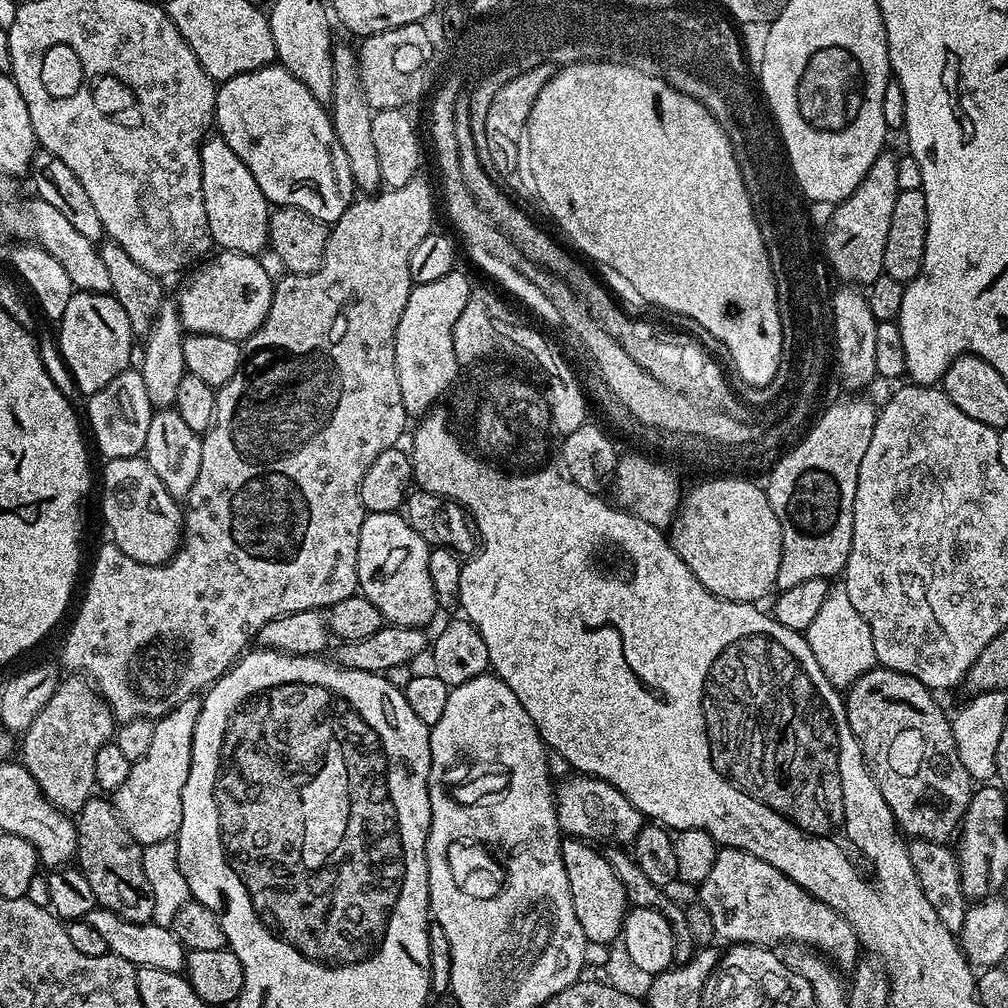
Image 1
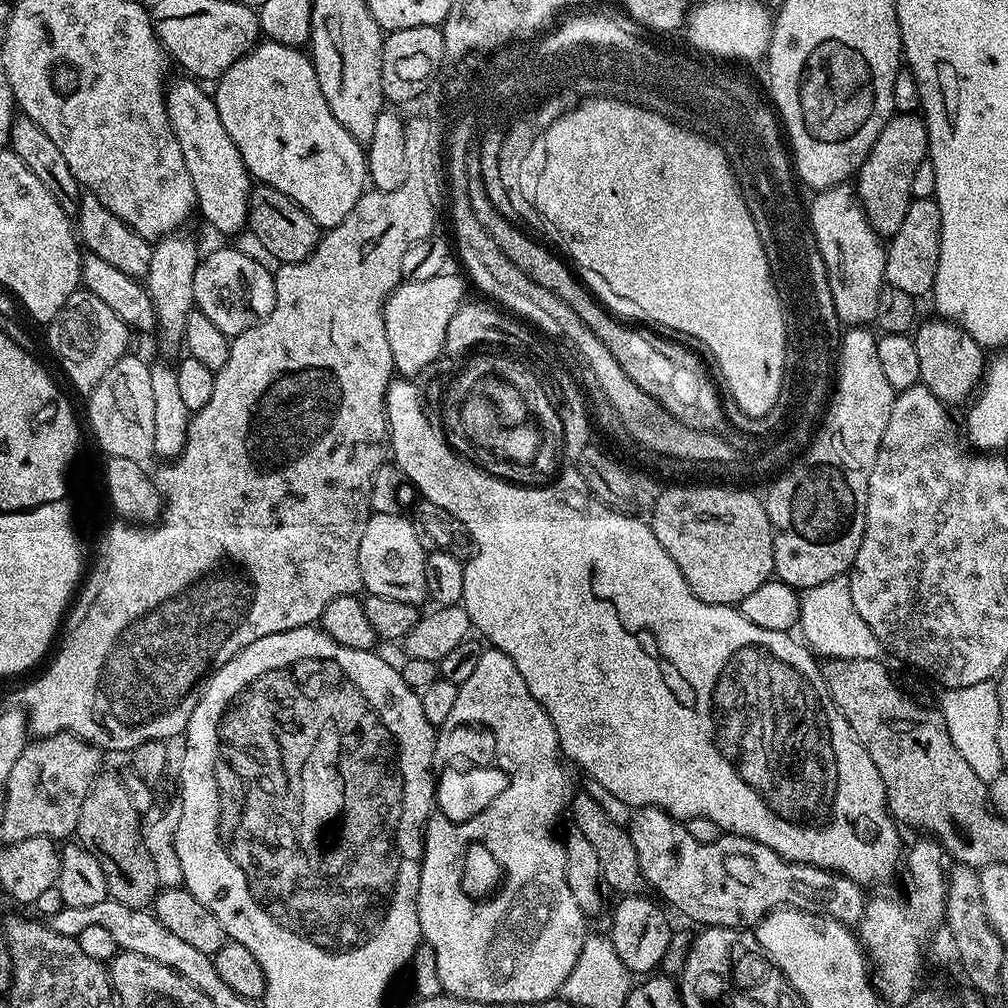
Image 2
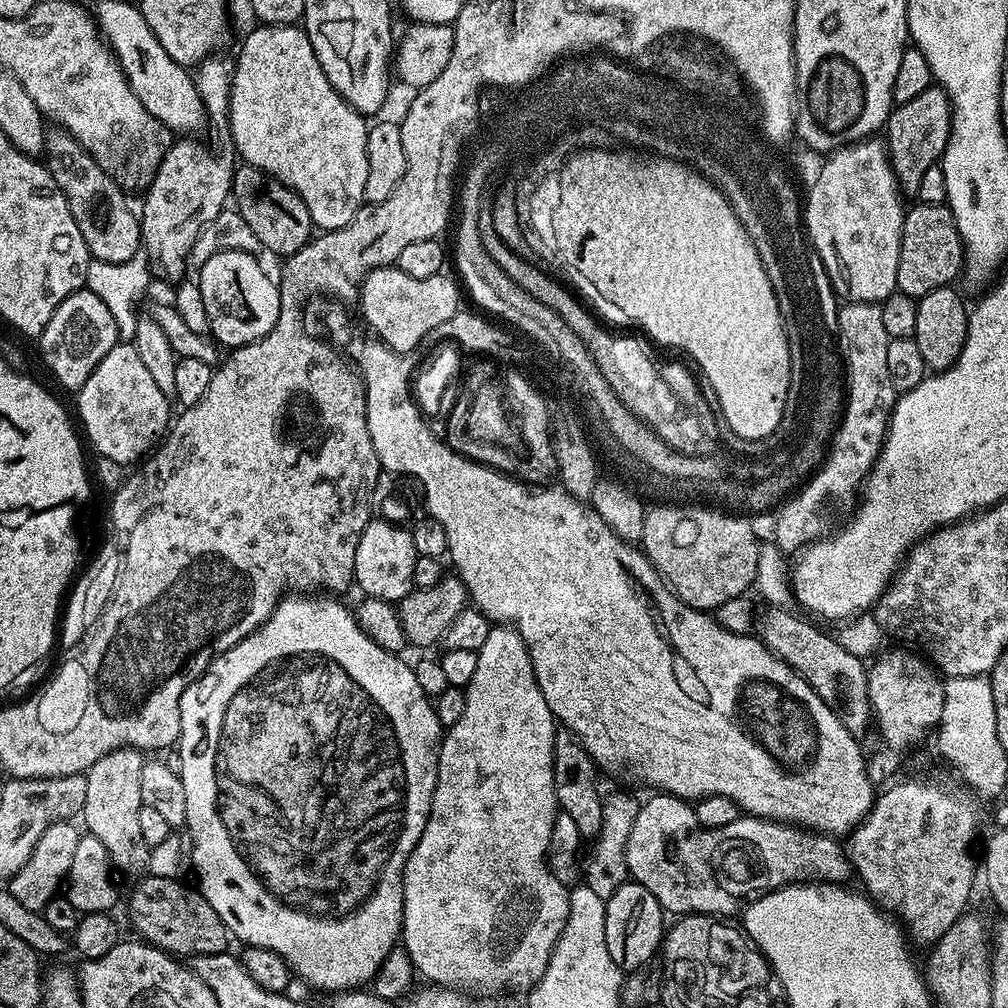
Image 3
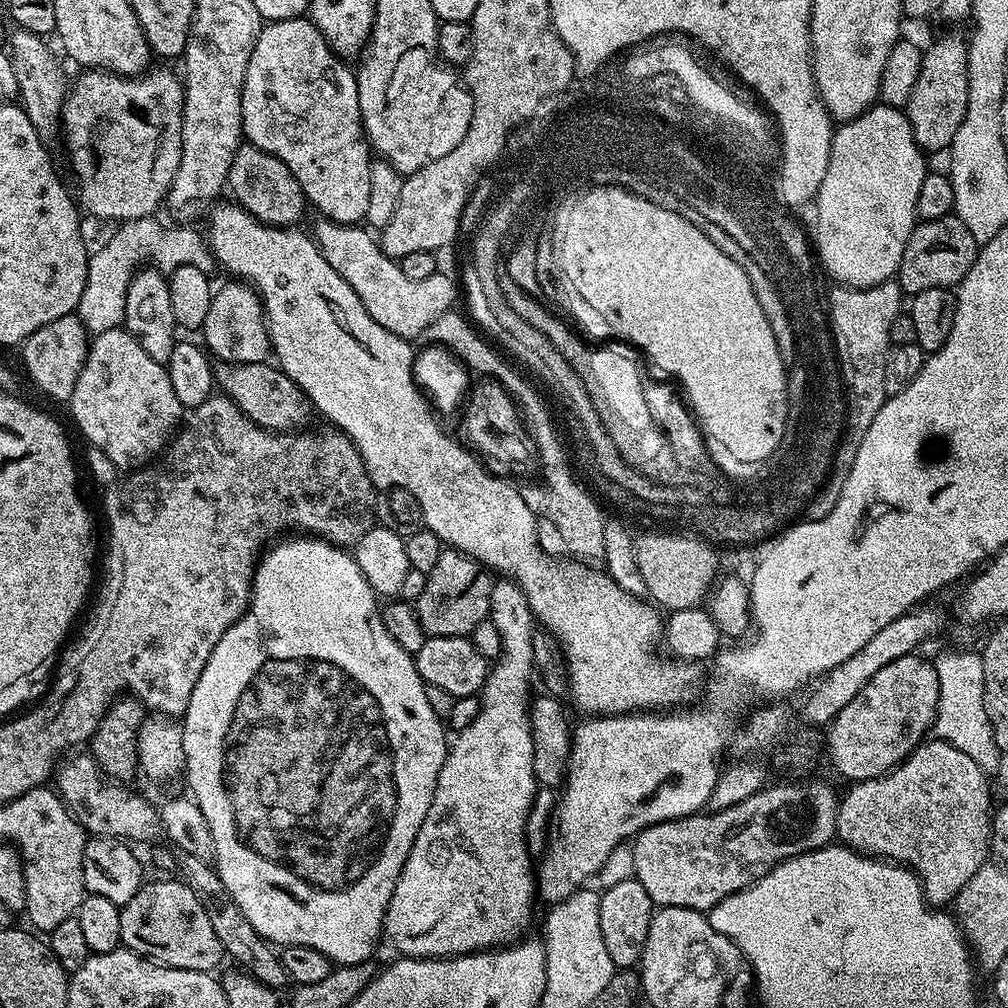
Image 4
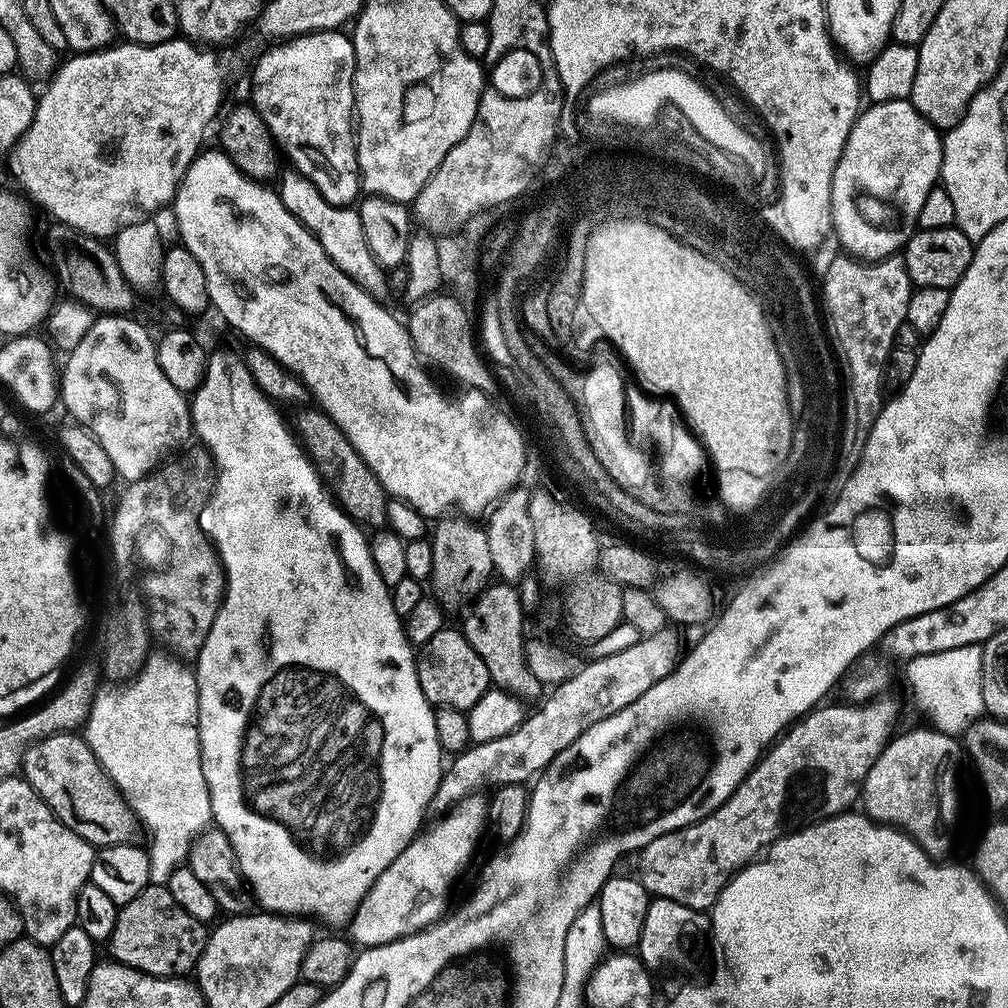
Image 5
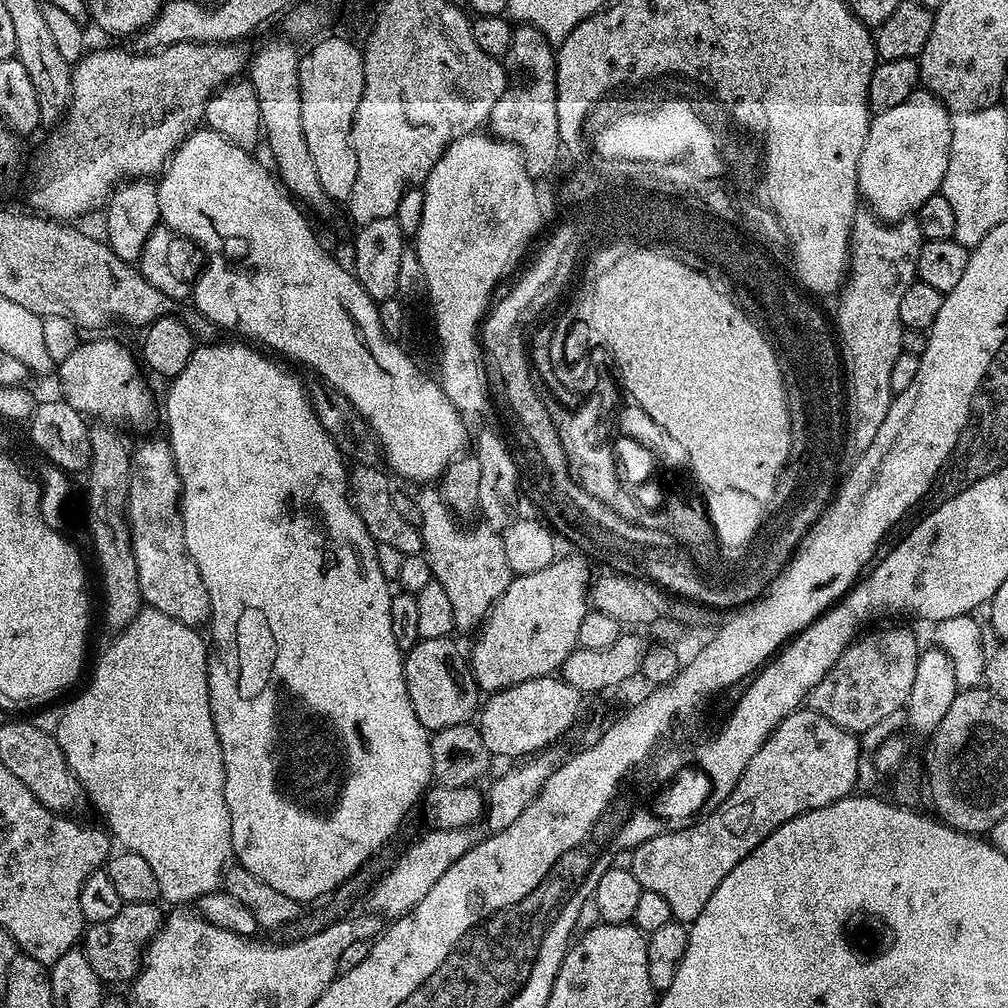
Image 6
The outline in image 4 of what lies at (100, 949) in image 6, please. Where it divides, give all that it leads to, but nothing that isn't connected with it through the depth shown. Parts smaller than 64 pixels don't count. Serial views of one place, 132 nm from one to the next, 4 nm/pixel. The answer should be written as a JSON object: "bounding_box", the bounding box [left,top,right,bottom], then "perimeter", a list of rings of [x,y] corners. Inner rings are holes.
{"bounding_box":[120,878,226,973],"perimeter":[[[180,878],[173,879],[141,884],[138,894],[122,905],[120,943],[131,952],[137,952],[158,964],[178,970],[215,973],[220,959],[224,960],[226,956],[222,943],[195,892]]]}

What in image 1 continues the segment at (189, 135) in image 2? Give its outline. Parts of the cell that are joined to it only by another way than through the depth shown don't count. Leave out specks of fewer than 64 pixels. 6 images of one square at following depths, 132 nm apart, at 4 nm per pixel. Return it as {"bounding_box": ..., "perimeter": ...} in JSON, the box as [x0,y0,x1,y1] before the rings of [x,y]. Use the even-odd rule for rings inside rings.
{"bounding_box":[200,134,270,256],"perimeter":[[[218,134],[209,135],[201,144],[200,161],[202,198],[213,245],[225,252],[241,252],[247,256],[256,256],[267,249],[270,205],[258,182],[254,182],[254,174],[250,174],[246,162],[242,162]]]}

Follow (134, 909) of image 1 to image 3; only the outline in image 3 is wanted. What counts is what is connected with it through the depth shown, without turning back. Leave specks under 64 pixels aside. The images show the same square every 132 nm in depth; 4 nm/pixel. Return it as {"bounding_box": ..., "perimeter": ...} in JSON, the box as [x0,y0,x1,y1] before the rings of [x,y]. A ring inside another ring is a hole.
{"bounding_box":[82,748,149,877],"perimeter":[[[138,748],[110,750],[110,754],[98,758],[86,773],[86,802],[82,813],[83,827],[98,838],[102,846],[106,846],[113,869],[136,877],[148,867],[149,846],[142,838],[138,823],[142,807],[142,766],[145,762],[145,753]]]}

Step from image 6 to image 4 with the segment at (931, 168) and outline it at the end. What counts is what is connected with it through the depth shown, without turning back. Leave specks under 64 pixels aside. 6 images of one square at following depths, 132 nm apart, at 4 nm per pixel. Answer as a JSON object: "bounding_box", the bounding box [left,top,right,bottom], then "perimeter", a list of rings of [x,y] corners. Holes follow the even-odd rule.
{"bounding_box":[814,103,930,288],"perimeter":[[[877,103],[860,116],[843,121],[833,131],[826,178],[822,178],[822,186],[816,192],[814,201],[814,252],[823,271],[825,268],[836,279],[837,285],[873,288],[899,273],[906,242],[918,223],[918,190],[922,190],[922,178],[926,178],[930,170],[930,164],[924,159],[926,153],[918,146],[907,115],[889,104]]]}

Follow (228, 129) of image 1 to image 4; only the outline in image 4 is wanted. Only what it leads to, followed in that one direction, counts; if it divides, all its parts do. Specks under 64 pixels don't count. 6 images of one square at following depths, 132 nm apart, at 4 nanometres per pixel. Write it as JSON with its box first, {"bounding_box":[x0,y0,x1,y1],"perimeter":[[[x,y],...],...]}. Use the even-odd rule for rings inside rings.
{"bounding_box":[241,18,372,225],"perimeter":[[[297,18],[294,20],[274,20],[263,25],[258,40],[254,43],[254,50],[250,56],[249,65],[246,66],[245,85],[242,86],[241,114],[244,119],[243,139],[247,143],[258,146],[270,154],[274,154],[298,178],[298,186],[302,186],[305,201],[312,204],[320,211],[319,215],[326,220],[333,220],[338,224],[359,225],[364,220],[366,206],[370,206],[370,170],[372,160],[370,159],[370,145],[364,135],[364,123],[360,117],[358,106],[358,86],[356,85],[356,73],[350,67],[347,68],[345,61],[336,55],[335,50],[328,45],[326,38],[315,24],[308,18]]]}

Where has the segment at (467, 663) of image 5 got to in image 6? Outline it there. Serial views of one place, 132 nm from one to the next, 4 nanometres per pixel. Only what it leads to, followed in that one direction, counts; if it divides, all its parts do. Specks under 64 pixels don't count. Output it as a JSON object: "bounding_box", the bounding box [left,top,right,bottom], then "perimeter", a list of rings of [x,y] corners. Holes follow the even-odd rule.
{"bounding_box":[404,636,482,733],"perimeter":[[[452,636],[419,639],[404,656],[404,677],[410,706],[414,706],[418,722],[422,722],[429,733],[446,730],[446,726],[469,723],[477,715],[482,700],[482,693],[472,676],[469,657],[460,653],[454,641]]]}

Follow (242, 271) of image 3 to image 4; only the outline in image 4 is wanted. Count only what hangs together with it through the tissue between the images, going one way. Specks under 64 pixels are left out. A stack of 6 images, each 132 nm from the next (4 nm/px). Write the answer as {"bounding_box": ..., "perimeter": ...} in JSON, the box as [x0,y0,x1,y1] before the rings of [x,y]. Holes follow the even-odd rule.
{"bounding_box":[202,282,269,364],"perimeter":[[[247,282],[224,284],[212,293],[210,311],[202,329],[203,343],[217,361],[233,364],[264,362],[269,359],[268,322],[264,319],[264,301]]]}

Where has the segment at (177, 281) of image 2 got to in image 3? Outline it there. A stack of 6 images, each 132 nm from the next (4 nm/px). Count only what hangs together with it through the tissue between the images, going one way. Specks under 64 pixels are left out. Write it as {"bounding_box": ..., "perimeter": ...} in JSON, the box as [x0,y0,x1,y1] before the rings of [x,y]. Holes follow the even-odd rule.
{"bounding_box":[138,54,234,282],"perimeter":[[[220,54],[208,57],[194,74],[205,117],[209,125],[212,123],[217,144],[213,148],[207,148],[206,145],[199,144],[196,138],[177,139],[162,158],[156,177],[143,193],[144,205],[138,208],[143,251],[154,265],[155,271],[160,271],[171,282],[179,281],[185,275],[184,267],[189,267],[193,242],[200,231],[226,208],[232,194],[234,145],[228,118],[234,64],[229,57],[222,57]]]}

